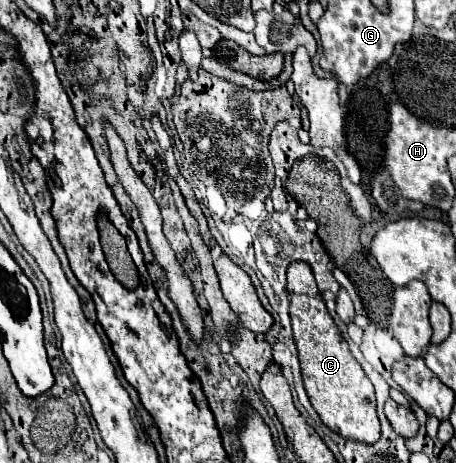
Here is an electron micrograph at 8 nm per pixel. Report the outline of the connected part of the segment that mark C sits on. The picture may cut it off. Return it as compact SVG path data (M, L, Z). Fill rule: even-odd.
M290 263L286 291L290 293L290 319L294 331L294 343L298 349L304 389L312 407L320 419L344 439L362 443L376 443L380 439L380 423L376 417L374 387L364 375L360 363L352 357L348 343L342 339L336 323L332 321L322 295L316 287L314 275L308 263Z

